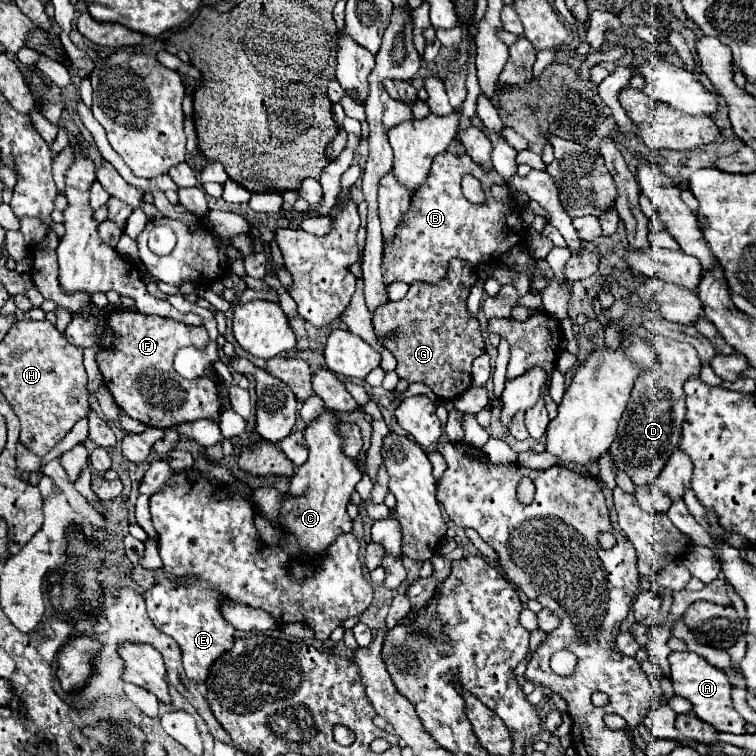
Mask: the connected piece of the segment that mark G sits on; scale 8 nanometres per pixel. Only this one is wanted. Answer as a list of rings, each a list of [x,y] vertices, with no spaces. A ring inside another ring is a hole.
[[[452,259],[448,265],[448,271],[442,281],[438,283],[412,283],[404,299],[400,301],[388,301],[386,307],[378,309],[378,315],[374,315],[372,325],[380,337],[380,343],[396,357],[396,373],[400,379],[408,383],[426,383],[438,399],[452,401],[460,397],[460,393],[468,391],[472,385],[472,361],[480,357],[486,351],[486,343],[478,325],[476,317],[470,317],[466,311],[466,299],[470,295],[472,285],[476,283],[476,269],[462,261]]]

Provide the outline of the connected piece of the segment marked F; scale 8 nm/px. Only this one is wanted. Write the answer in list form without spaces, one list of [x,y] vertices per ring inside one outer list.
[[[116,311],[108,317],[106,325],[116,333],[116,349],[96,355],[98,367],[104,375],[104,385],[114,395],[114,401],[132,419],[150,427],[168,429],[178,423],[196,419],[220,421],[220,377],[208,367],[206,377],[184,379],[174,369],[174,355],[182,347],[204,349],[208,345],[208,333],[204,325],[182,325],[156,315],[144,315],[138,311]]]

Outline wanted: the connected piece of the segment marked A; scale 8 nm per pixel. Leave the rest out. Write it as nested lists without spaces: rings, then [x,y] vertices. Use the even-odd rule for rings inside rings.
[[[692,651],[670,653],[668,661],[670,661],[670,669],[672,669],[670,679],[672,679],[676,695],[688,699],[694,705],[694,713],[698,719],[710,723],[714,729],[724,731],[724,733],[736,733],[736,735],[744,733],[746,721],[738,715],[738,711],[732,705],[732,697],[730,697],[732,685],[722,669],[710,665],[704,657],[700,657],[698,653],[692,653]]]

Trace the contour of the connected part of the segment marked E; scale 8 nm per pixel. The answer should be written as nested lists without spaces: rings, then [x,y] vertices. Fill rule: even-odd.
[[[190,469],[190,471],[176,473],[160,493],[150,497],[150,513],[152,513],[152,523],[160,537],[158,551],[164,561],[164,567],[158,571],[156,587],[146,591],[146,609],[152,623],[160,631],[176,639],[176,643],[182,649],[186,675],[196,683],[202,683],[208,677],[210,665],[224,651],[228,651],[234,641],[234,627],[226,623],[218,611],[222,597],[250,607],[264,609],[278,621],[278,625],[292,623],[292,621],[304,623],[316,631],[316,639],[320,641],[326,641],[334,631],[334,627],[342,625],[344,619],[362,615],[372,603],[372,583],[366,581],[362,575],[362,565],[358,561],[358,541],[354,539],[352,533],[340,535],[330,545],[330,549],[320,559],[314,561],[314,567],[316,567],[314,575],[306,577],[304,581],[292,581],[290,567],[296,561],[300,561],[298,559],[300,549],[296,547],[294,539],[284,531],[278,533],[246,499],[242,497],[216,499],[214,497],[216,489],[218,489],[218,483]],[[162,571],[168,571],[180,577],[194,573],[196,577],[200,577],[200,585],[174,585],[162,575]]]

